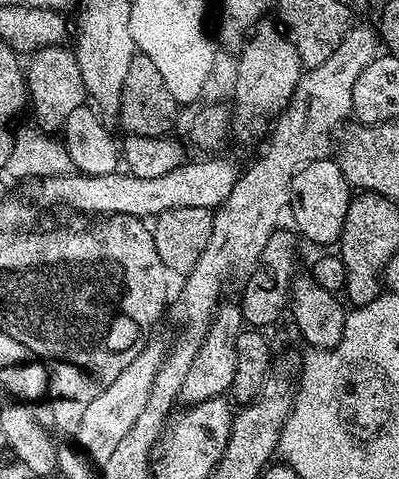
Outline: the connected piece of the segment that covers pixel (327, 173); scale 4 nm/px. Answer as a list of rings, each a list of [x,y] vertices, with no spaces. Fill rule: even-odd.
[[[325,157],[309,164],[309,168],[301,168],[301,172],[297,172],[291,181],[289,210],[290,213],[295,213],[294,229],[304,239],[307,237],[319,246],[327,246],[330,242],[331,245],[338,243],[352,197],[352,187],[347,185],[338,161]]]

